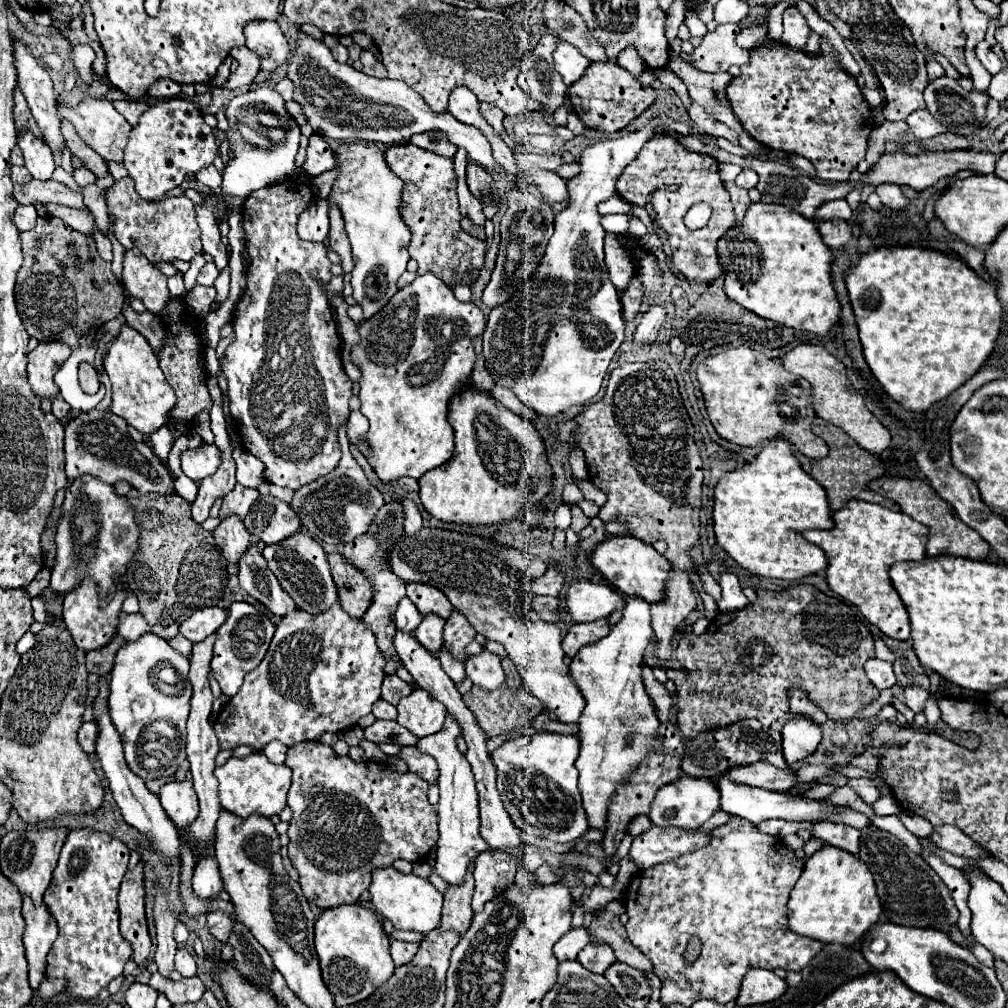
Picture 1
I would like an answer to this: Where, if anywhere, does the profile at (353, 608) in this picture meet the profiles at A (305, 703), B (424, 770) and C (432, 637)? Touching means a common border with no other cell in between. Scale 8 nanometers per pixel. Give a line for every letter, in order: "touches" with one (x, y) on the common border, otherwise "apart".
A: touches (347, 613)
B: apart
C: apart

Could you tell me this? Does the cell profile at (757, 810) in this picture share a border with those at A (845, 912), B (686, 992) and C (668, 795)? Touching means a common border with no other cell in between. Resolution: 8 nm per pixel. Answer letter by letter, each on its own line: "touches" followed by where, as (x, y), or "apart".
A: apart
B: touches (743, 818)
C: touches (718, 791)

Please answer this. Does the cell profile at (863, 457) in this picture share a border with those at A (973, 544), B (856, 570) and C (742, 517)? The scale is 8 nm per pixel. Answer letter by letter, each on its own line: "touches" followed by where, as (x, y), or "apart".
A: touches (882, 495)
B: touches (869, 502)
C: touches (823, 488)

